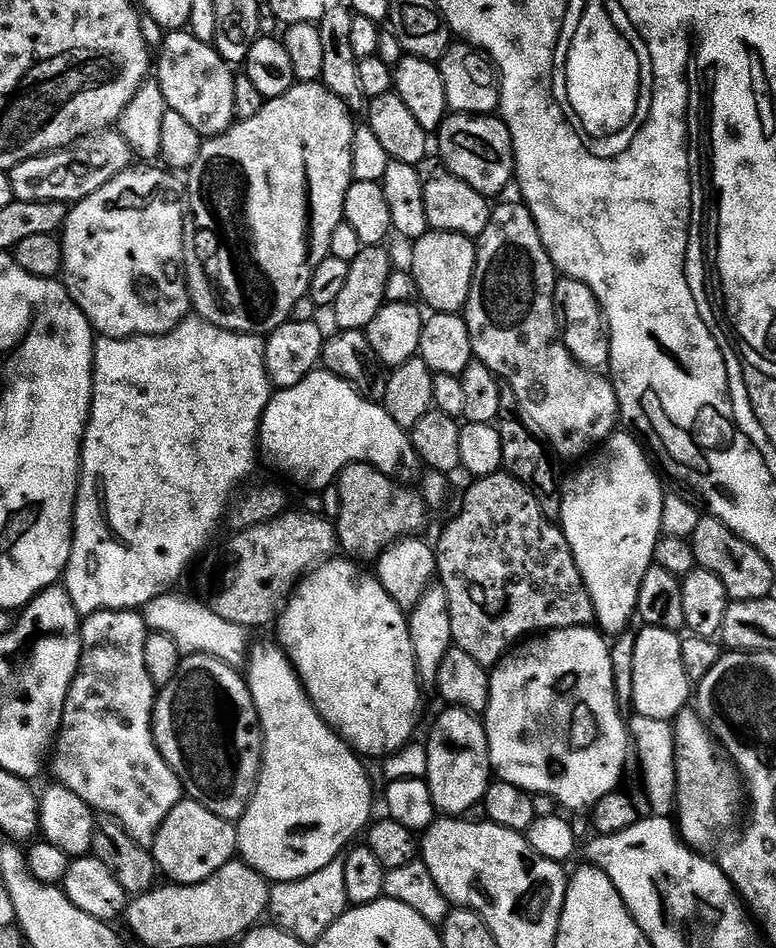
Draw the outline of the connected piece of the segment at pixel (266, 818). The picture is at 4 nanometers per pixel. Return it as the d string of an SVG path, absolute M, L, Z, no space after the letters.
M253 643L246 661L248 689L252 692L260 715L260 730L264 733L264 758L252 801L238 821L236 847L239 859L245 864L258 870L268 881L281 884L306 878L322 870L322 866L330 866L330 862L341 859L345 849L355 841L352 839L360 831L361 835L373 819L372 780L364 769L365 761L352 745L318 714L287 652L272 644Z

